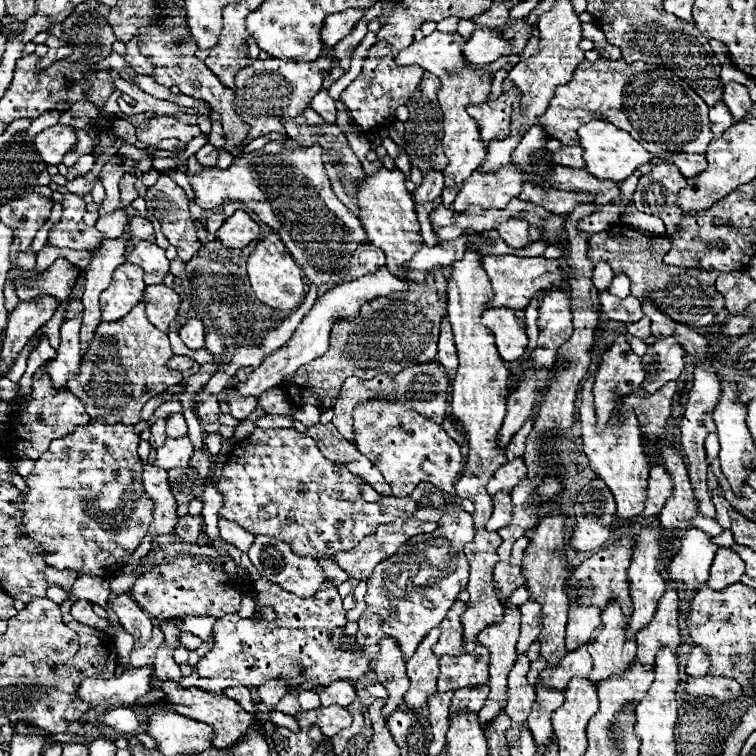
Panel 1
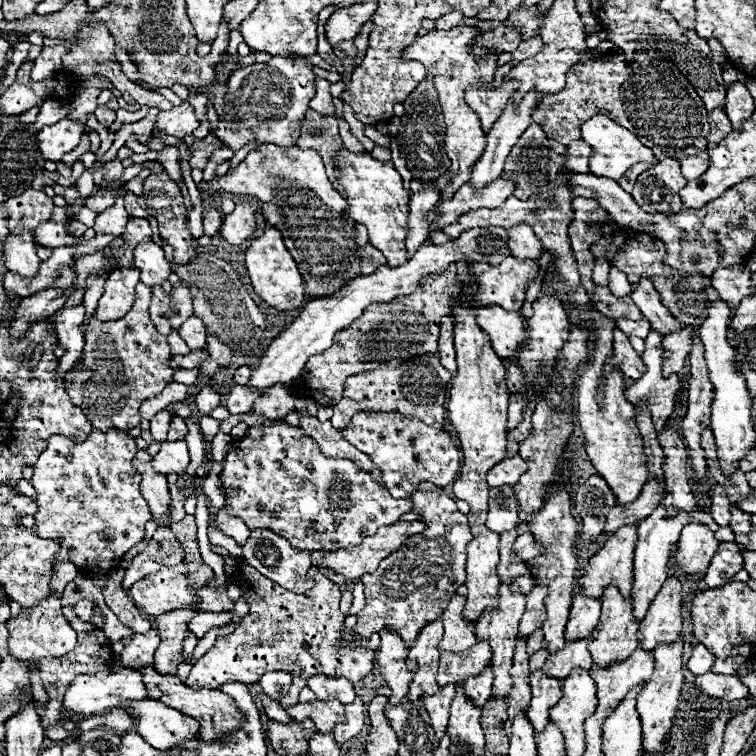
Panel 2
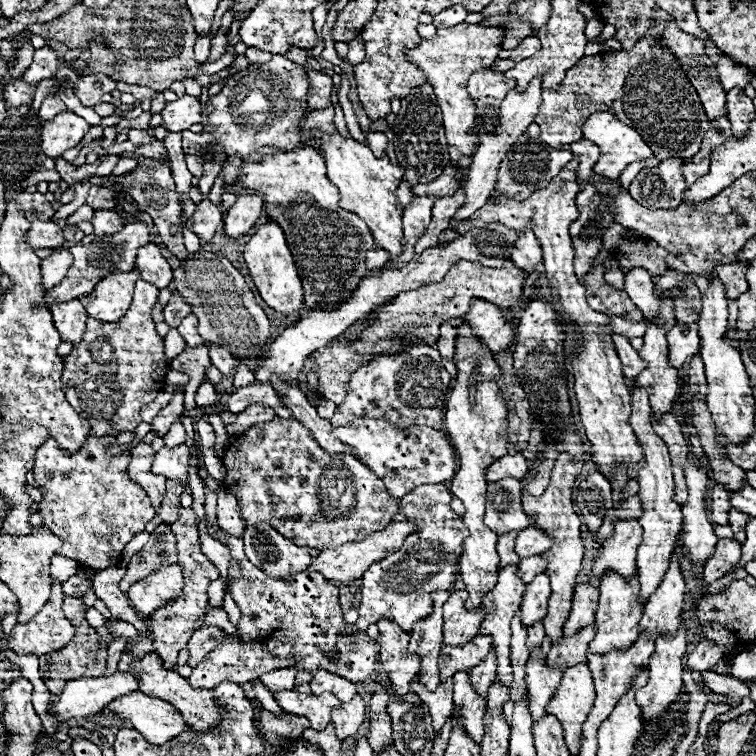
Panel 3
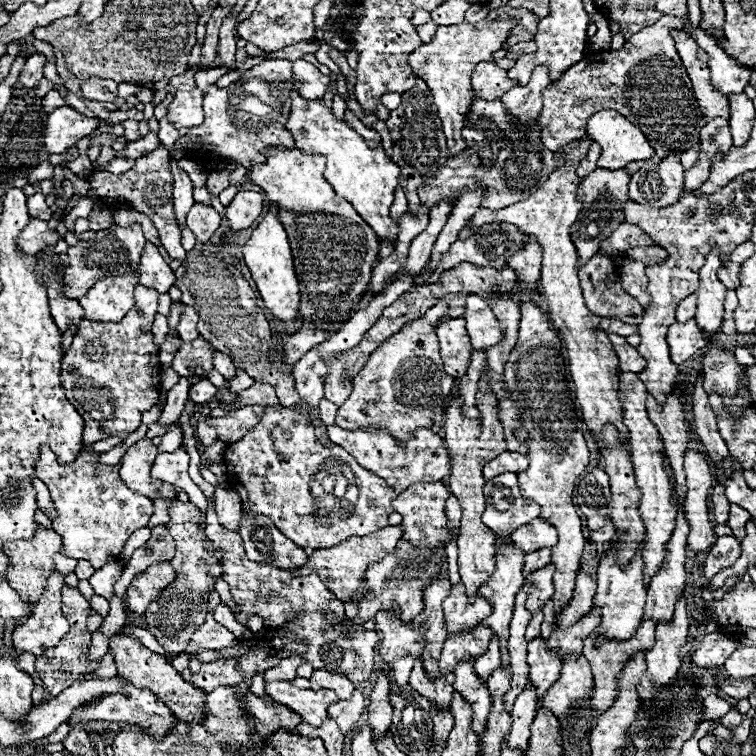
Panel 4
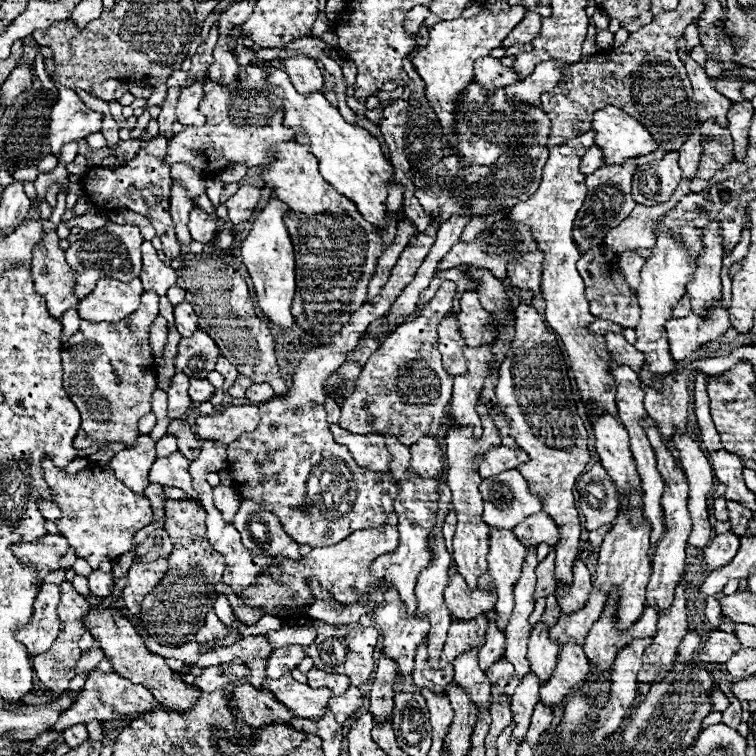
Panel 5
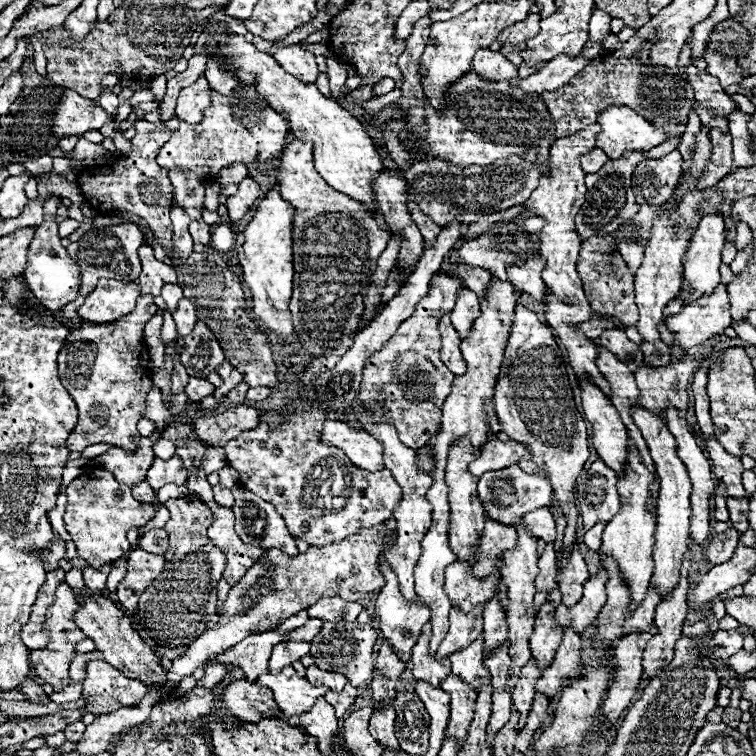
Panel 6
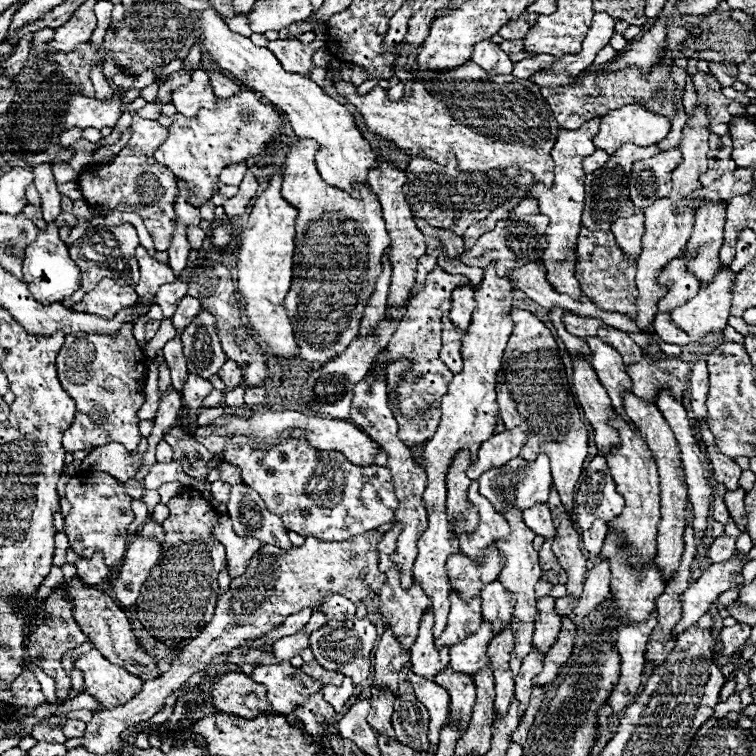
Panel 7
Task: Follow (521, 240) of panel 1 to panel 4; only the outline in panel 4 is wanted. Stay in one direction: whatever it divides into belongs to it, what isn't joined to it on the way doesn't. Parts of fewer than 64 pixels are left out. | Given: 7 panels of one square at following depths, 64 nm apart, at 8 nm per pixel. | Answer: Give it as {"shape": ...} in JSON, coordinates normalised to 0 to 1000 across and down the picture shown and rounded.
{"shape":[[[701,317],[683,333],[672,349],[683,357],[688,376],[706,376],[714,370],[714,347],[717,347],[717,328],[709,323],[709,317]]]}

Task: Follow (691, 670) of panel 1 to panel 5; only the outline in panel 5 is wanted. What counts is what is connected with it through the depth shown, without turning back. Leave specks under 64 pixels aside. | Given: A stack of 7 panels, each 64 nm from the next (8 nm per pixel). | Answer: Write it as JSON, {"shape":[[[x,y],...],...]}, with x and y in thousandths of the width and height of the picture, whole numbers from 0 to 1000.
{"shape":[[[944,833],[937,836],[937,841],[931,844],[923,860],[923,873],[934,878],[958,878],[976,860],[979,860],[979,849],[971,836]]]}

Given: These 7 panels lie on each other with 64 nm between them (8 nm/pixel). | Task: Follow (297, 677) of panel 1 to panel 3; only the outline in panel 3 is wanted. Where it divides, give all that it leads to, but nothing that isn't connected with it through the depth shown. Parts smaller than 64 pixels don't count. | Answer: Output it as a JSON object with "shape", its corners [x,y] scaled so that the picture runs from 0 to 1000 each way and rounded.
{"shape":[[[294,701],[291,709],[299,712],[304,722],[302,778],[317,802],[320,820],[315,836],[302,839],[302,847],[275,862],[254,886],[249,897],[254,910],[280,913],[286,905],[299,899],[312,905],[336,902],[349,889],[373,881],[389,881],[407,889],[434,886],[466,902],[479,902],[495,889],[497,852],[455,823],[447,778],[442,772],[434,772],[423,757],[397,757],[386,770],[360,767],[328,743],[317,712],[302,709]]]}

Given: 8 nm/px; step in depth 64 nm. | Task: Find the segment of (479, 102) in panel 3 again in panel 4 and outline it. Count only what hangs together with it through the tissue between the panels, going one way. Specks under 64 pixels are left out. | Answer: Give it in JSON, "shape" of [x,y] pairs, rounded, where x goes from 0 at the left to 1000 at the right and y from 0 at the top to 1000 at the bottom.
{"shape":[[[635,82],[624,95],[624,122],[635,132],[659,132],[672,122],[672,116],[685,108],[669,101],[669,93],[659,90],[653,82]]]}

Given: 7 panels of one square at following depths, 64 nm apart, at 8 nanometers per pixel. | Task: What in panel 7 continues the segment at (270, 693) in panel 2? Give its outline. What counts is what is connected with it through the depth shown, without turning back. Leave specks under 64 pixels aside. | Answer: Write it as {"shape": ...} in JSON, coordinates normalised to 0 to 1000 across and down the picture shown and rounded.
{"shape":[[[389,839],[389,841],[376,841],[373,847],[368,847],[362,852],[362,873],[370,876],[370,873],[384,873],[389,868],[397,868],[399,860],[407,857],[407,841],[399,841],[399,839]]]}

